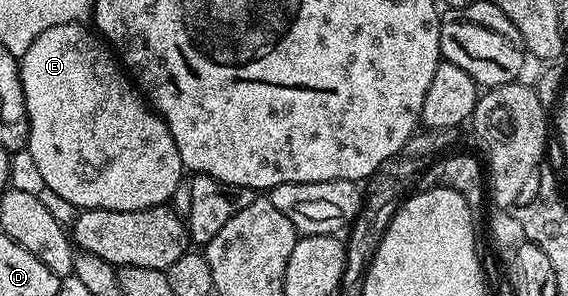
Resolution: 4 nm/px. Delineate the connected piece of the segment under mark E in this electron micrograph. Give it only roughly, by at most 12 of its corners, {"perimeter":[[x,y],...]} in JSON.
{"perimeter":[[83,23],[19,57],[26,153],[76,210],[171,201],[166,122]]}

